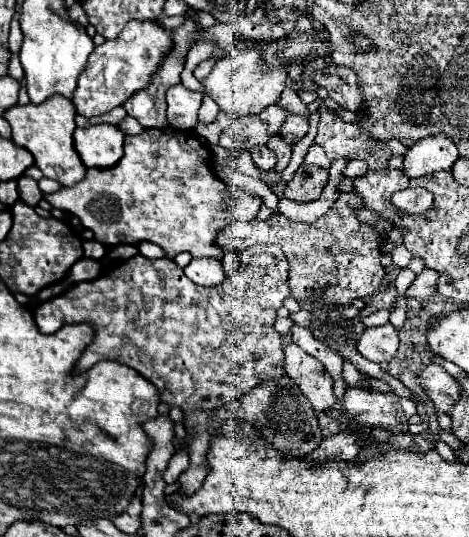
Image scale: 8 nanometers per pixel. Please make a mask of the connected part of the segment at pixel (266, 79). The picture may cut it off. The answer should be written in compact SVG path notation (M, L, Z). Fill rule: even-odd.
M250 50L250 54L218 60L212 72L200 84L204 86L206 94L220 106L220 110L226 112L232 120L236 120L242 116L256 116L266 106L276 104L284 90L284 80L286 80L286 70L260 70L258 54Z

